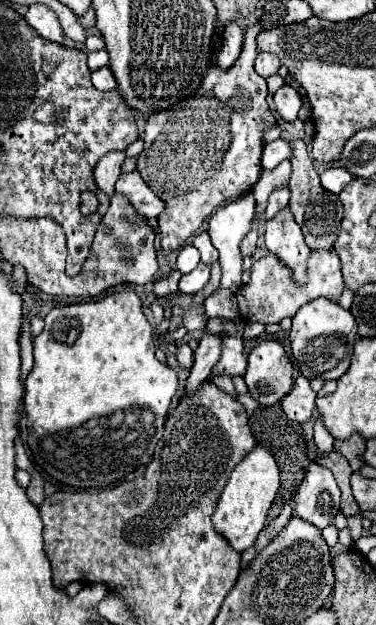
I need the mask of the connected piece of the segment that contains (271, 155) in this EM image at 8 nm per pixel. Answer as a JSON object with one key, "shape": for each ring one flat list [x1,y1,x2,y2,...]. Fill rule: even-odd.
{"shape":[[276,139,272,143,264,145,264,153,262,153,262,165,266,169,274,169,282,159,288,159,292,155,292,147,288,141,284,139]]}

